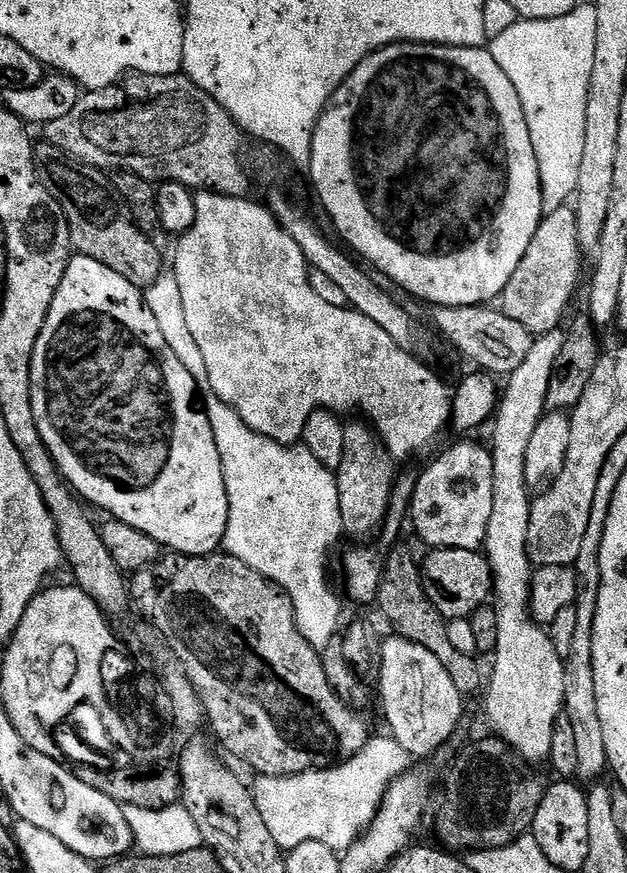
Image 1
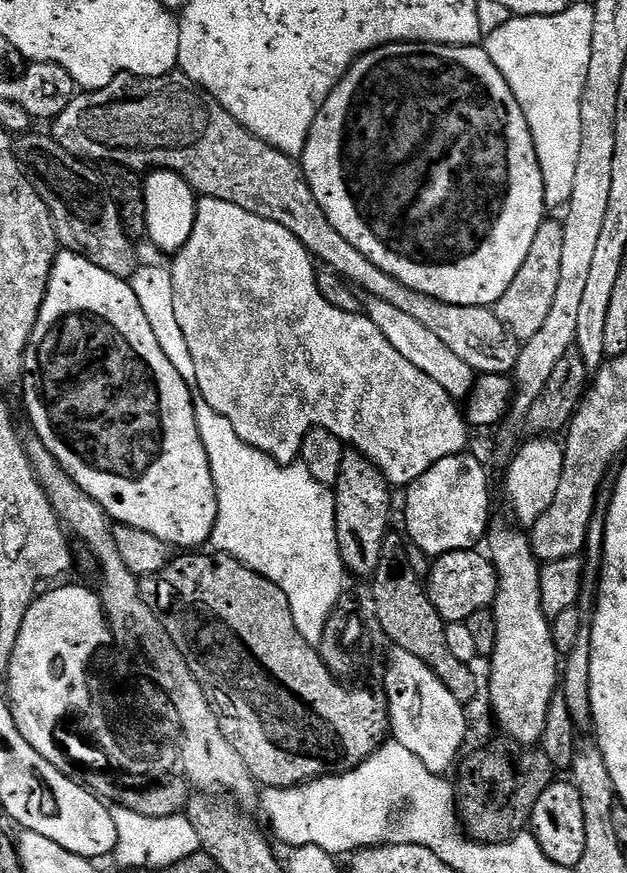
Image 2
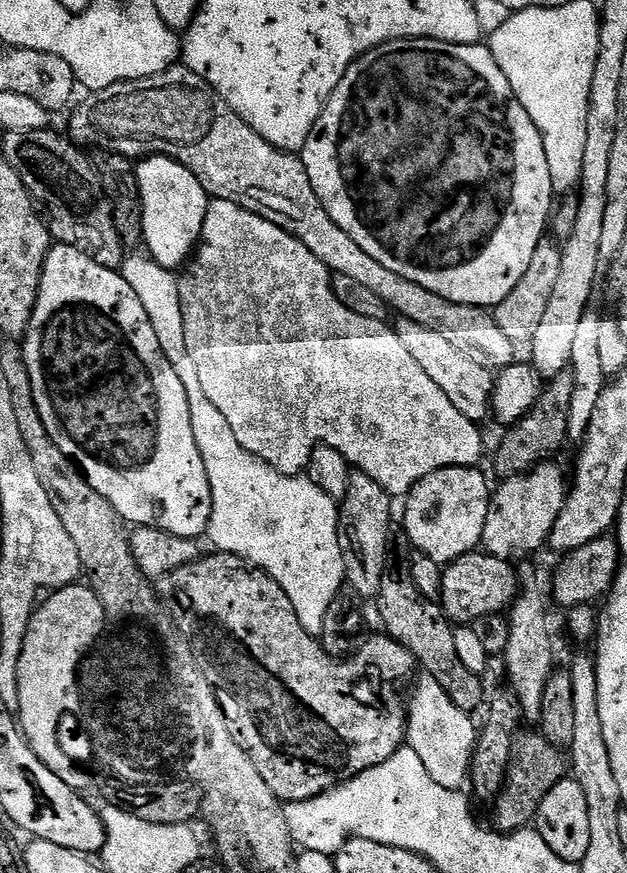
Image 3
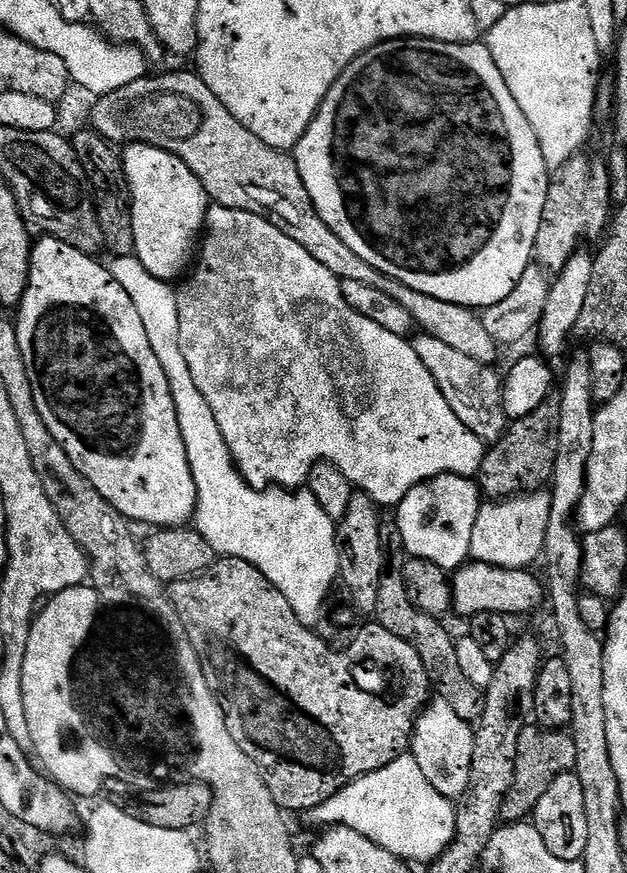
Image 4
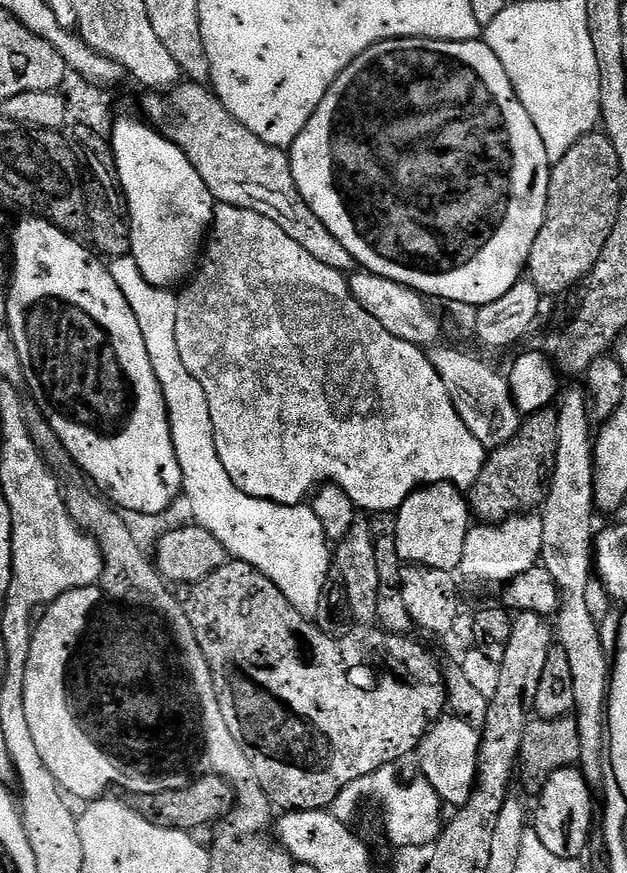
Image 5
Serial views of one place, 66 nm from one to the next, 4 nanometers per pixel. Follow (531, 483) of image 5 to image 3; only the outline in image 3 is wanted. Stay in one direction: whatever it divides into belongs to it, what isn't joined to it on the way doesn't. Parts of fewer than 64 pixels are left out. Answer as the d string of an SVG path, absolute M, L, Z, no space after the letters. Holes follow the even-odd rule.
M571 371L559 372L540 389L540 396L518 423L511 425L496 452L496 472L500 478L519 476L531 472L537 464L547 461L568 440L570 422L570 397L574 394Z

